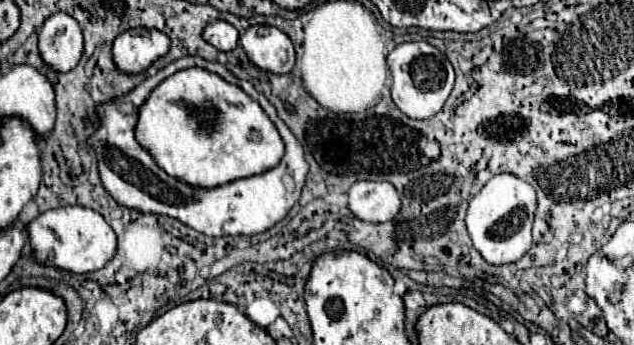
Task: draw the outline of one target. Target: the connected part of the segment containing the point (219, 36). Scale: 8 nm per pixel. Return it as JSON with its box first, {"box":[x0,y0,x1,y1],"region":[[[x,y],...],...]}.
{"box":[204,20,238,52],"region":[[[214,20],[204,28],[204,40],[222,52],[230,52],[238,46],[238,30],[226,20]]]}

